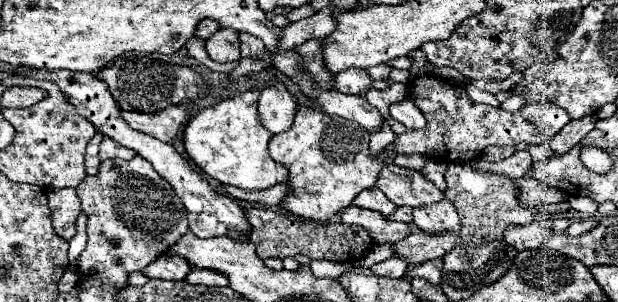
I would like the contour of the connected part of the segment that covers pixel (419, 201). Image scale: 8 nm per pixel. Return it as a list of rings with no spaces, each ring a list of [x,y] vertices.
[[[388,163],[378,179],[378,189],[394,203],[406,207],[418,207],[424,203],[440,201],[444,195],[438,187],[432,185],[420,171],[398,167]]]

